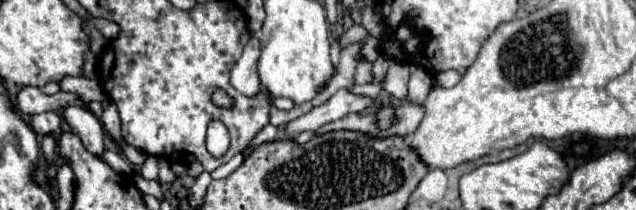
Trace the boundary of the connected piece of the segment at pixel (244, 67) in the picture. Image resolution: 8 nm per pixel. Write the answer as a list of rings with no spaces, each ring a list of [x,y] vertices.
[[[253,36],[243,48],[243,56],[231,70],[231,84],[245,96],[259,94],[259,76],[257,76],[257,58],[259,58],[259,40]]]

